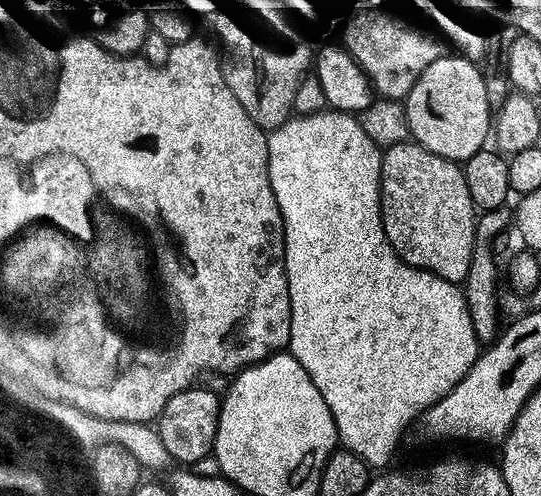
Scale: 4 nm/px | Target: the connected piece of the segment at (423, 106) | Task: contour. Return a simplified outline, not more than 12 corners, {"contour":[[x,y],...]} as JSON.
{"contour":[[451,58],[405,93],[411,137],[465,162],[487,147],[483,74]]}

